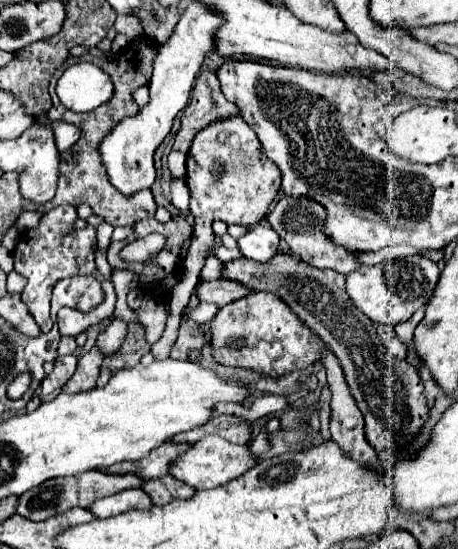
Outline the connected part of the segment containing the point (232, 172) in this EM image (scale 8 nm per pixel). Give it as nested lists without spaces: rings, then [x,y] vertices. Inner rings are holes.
[[[234,116],[228,120],[218,120],[216,124],[208,124],[202,128],[192,142],[186,162],[186,184],[190,188],[190,214],[194,216],[194,250],[190,246],[188,256],[184,260],[184,274],[180,276],[180,284],[172,290],[170,300],[166,302],[166,328],[158,342],[152,344],[152,354],[156,360],[164,360],[170,356],[170,350],[178,338],[180,320],[184,308],[198,284],[200,268],[206,260],[206,254],[214,248],[214,232],[212,222],[222,220],[226,224],[240,224],[240,226],[254,226],[262,220],[280,190],[280,170],[270,162],[262,150],[262,144],[254,130],[242,120],[242,116]]]

